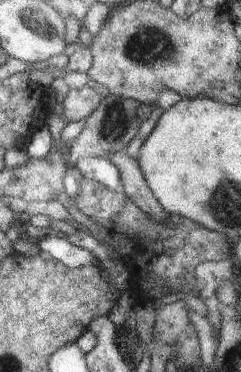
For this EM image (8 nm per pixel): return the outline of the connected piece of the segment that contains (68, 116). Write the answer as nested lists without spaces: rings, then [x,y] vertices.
[[[93,84],[81,88],[70,88],[61,103],[63,113],[60,115],[66,123],[86,119],[101,102],[100,94],[94,90]]]

